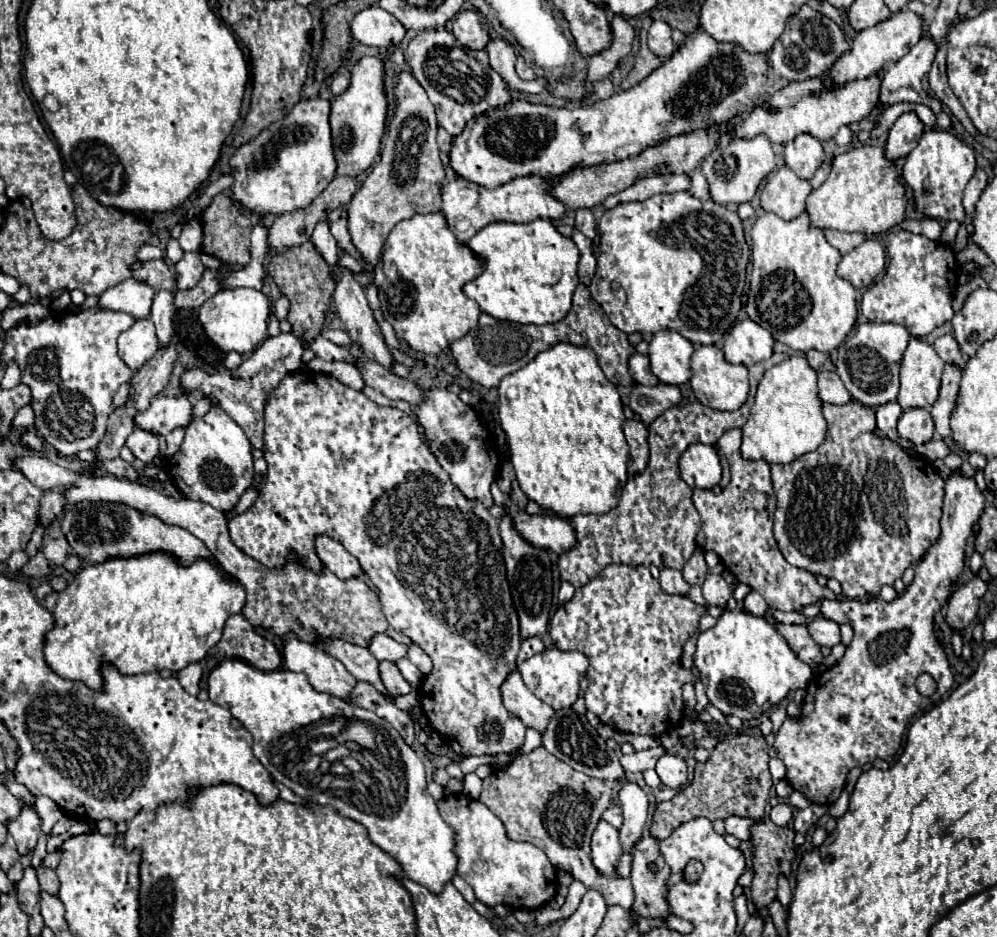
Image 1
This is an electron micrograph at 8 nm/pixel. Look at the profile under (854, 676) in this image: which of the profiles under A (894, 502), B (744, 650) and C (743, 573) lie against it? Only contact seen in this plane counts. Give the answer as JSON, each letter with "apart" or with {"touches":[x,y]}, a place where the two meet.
{"A":{"touches":[939,524]},"B":{"touches":[810,680]},"C":{"touches":[825,599]}}

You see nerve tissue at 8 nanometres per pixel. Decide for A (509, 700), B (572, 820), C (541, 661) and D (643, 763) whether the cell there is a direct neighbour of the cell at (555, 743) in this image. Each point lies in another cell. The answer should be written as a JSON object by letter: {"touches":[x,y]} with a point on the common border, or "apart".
{"A":{"touches":[548,721]},"B":{"touches":[573,767]},"C":{"touches":[562,707]},"D":{"touches":[620,763]}}

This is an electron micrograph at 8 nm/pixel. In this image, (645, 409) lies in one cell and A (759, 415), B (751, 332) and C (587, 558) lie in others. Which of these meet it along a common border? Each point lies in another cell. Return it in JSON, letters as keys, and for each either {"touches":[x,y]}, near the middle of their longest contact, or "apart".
{"A":"apart","B":"apart","C":{"touches":[662,413]}}

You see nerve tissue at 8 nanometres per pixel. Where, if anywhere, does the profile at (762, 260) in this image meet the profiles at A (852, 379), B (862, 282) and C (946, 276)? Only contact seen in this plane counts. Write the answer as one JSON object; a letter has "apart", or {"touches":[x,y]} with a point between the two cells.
{"A":{"touches":[846,336]},"B":{"touches":[844,279]},"C":{"touches":[858,308]}}

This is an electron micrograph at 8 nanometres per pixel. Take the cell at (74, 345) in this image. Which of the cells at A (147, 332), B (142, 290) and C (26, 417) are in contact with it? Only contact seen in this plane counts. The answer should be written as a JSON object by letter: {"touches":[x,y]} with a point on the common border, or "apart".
{"A":{"touches":[117,348]},"B":{"touches":[117,310]},"C":{"touches":[34,415]}}

